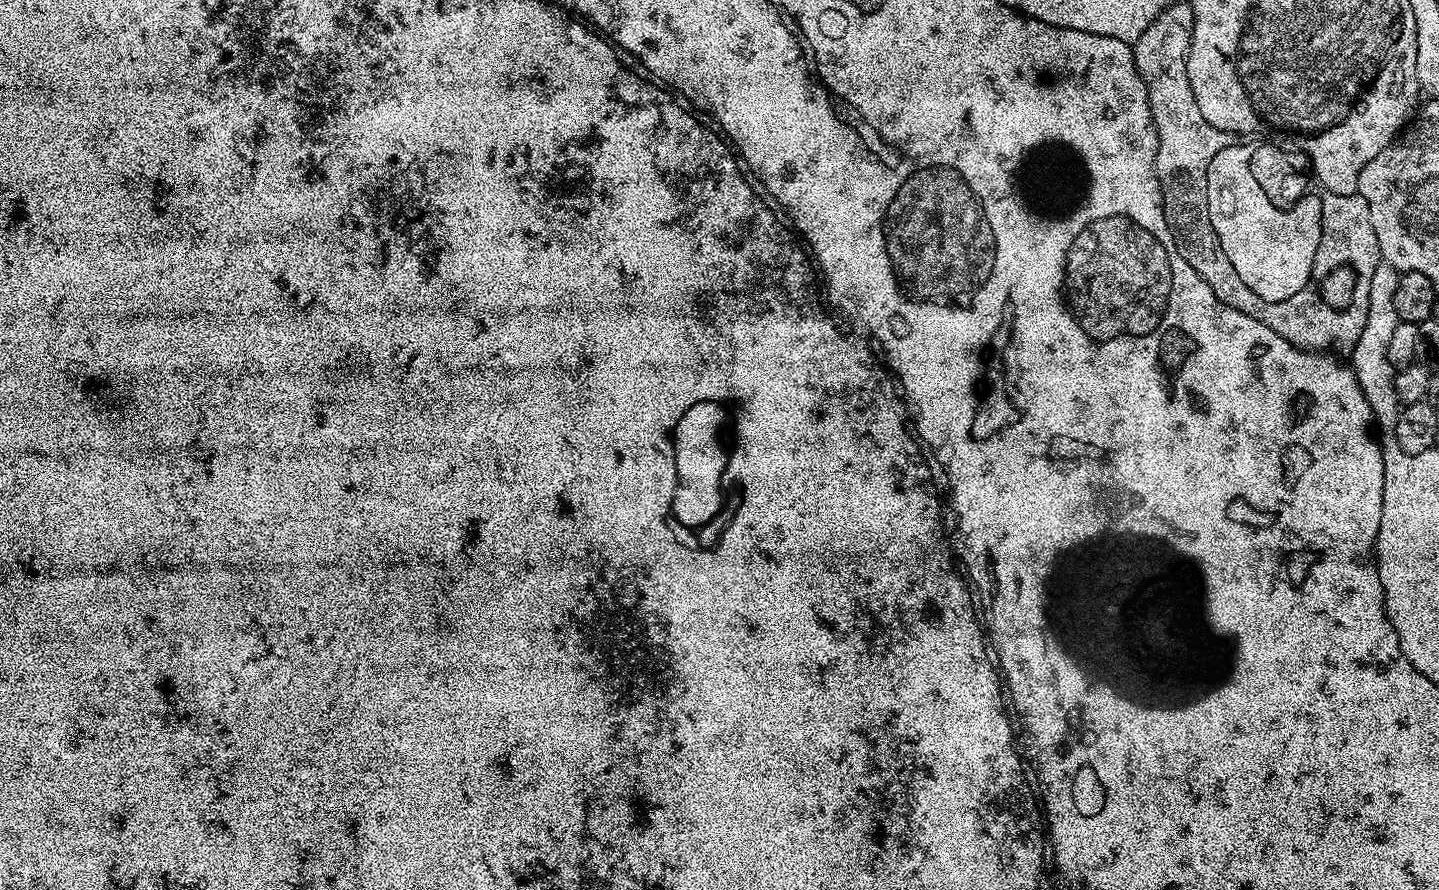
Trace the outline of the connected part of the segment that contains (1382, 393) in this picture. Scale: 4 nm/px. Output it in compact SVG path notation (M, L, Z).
M1377 264L1374 278L1370 278L1370 300L1366 314L1366 326L1362 326L1362 334L1350 353L1350 367L1358 378L1358 386L1362 386L1362 394L1370 404L1375 423L1384 432L1391 433L1398 415L1398 401L1394 390L1394 378L1397 369L1392 367L1386 354L1390 347L1390 337L1394 335L1394 326L1398 323L1394 310L1394 294L1398 291L1401 273L1395 272L1388 264Z

